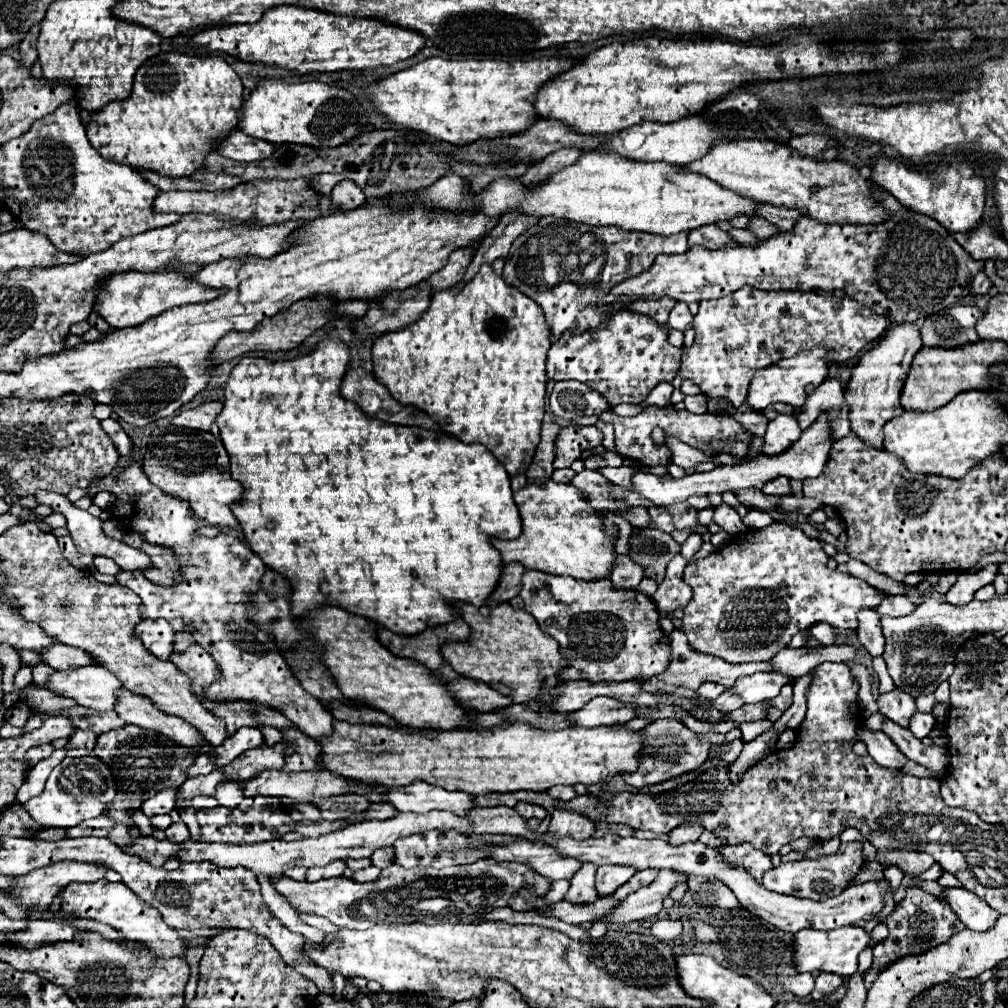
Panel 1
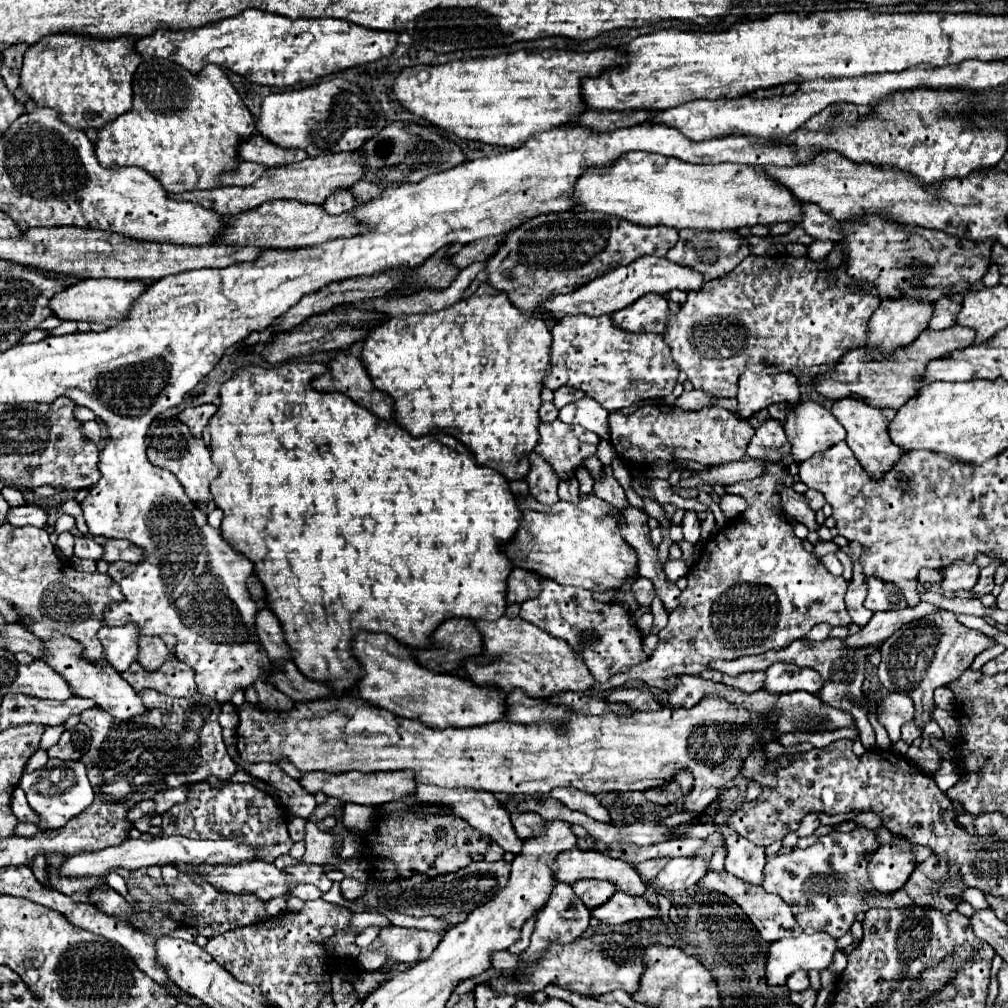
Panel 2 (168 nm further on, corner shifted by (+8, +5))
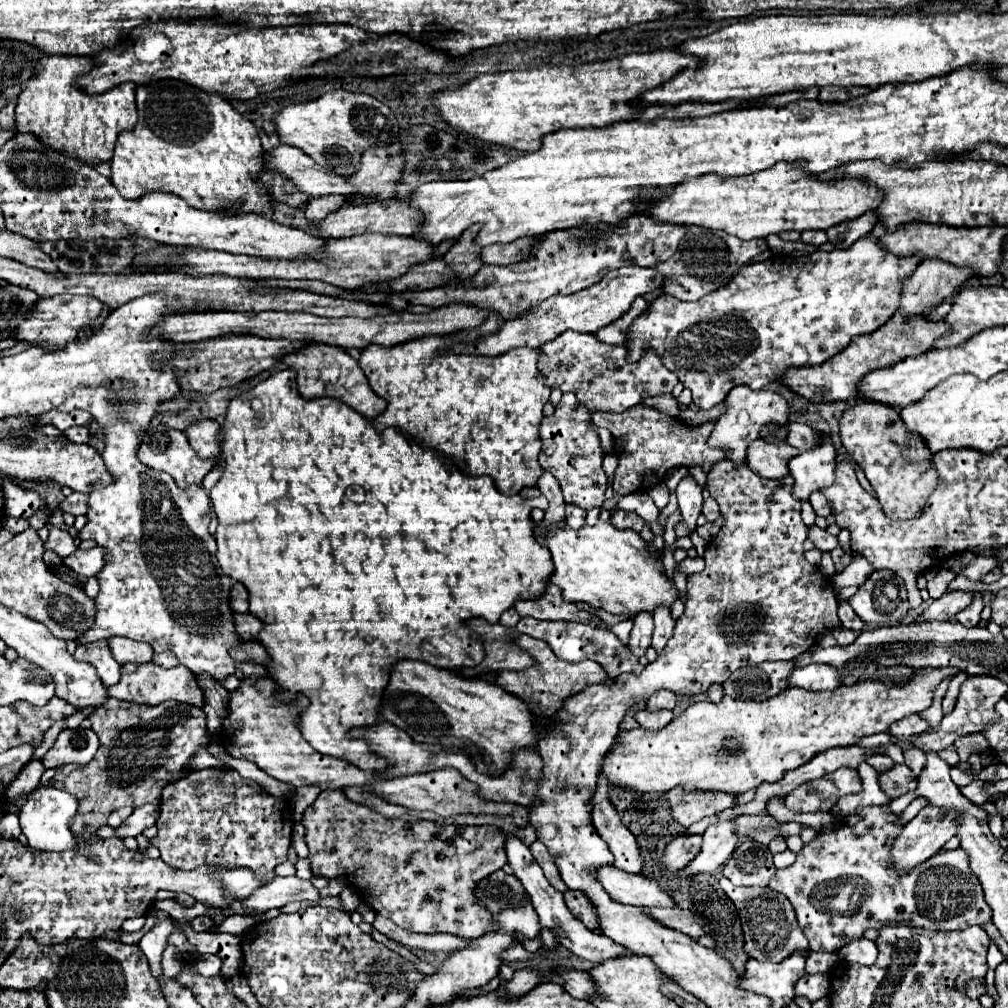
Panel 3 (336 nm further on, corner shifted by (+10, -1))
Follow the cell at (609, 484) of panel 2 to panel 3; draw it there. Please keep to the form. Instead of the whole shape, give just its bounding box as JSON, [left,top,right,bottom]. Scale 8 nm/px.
[610,509,644,533]

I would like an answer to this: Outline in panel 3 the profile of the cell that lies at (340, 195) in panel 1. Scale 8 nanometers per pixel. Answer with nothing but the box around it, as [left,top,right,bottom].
[306,195,344,223]

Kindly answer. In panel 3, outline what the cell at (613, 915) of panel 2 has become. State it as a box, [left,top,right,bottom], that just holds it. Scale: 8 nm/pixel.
[646,907,706,937]

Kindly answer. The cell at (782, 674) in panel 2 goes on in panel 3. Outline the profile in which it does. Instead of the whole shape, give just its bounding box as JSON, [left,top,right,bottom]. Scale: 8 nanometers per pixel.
[790,665,838,691]

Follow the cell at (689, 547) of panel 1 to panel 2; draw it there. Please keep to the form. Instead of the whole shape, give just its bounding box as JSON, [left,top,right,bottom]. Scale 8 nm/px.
[682,511,700,545]

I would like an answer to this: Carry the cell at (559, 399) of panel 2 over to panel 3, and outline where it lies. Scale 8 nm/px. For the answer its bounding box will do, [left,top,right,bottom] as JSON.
[540,392,606,511]

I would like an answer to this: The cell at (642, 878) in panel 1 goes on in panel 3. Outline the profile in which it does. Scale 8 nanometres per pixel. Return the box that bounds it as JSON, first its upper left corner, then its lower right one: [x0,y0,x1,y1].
[664,835,702,871]

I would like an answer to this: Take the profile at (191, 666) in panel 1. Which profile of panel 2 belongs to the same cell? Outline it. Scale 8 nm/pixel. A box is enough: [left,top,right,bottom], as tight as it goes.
[138,635,172,669]

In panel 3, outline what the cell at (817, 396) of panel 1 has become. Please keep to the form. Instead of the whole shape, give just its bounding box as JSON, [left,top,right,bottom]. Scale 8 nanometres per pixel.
[790,437,836,501]

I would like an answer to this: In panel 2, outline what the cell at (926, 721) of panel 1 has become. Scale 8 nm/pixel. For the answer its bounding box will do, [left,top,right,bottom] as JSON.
[902,721,922,745]

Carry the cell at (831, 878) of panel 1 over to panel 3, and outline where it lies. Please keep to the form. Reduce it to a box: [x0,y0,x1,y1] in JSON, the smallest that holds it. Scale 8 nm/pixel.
[768,807,990,951]

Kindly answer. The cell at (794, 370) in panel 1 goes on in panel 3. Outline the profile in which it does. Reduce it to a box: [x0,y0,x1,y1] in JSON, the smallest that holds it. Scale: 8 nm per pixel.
[710,387,788,465]

